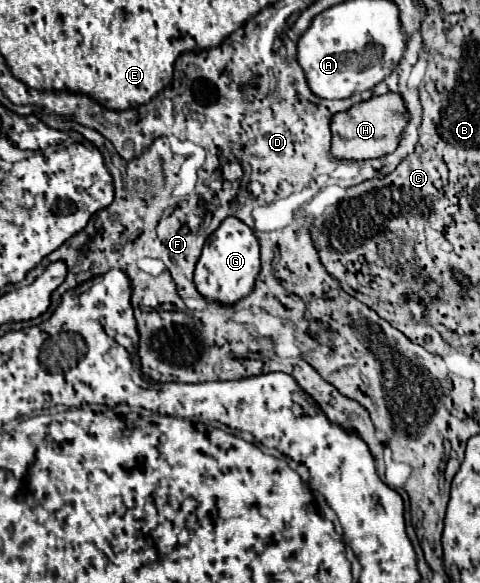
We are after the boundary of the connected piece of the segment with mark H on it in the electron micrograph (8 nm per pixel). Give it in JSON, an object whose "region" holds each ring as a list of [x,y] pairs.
{"region":[[[388,92],[382,96],[372,96],[370,100],[358,102],[352,108],[338,112],[330,120],[332,144],[330,156],[334,160],[368,160],[390,154],[398,146],[398,138],[408,122],[408,112],[400,94]]]}

